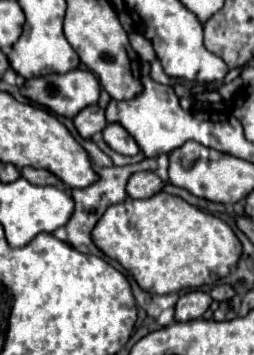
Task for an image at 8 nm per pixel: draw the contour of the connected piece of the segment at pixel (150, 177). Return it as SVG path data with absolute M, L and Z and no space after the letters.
M136 172L126 186L130 198L150 198L162 192L162 188L164 188L164 180L156 172Z

